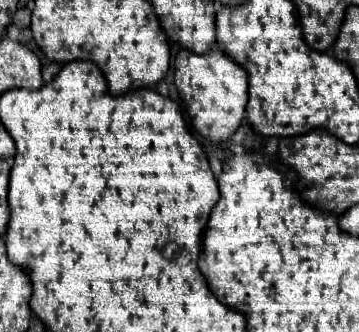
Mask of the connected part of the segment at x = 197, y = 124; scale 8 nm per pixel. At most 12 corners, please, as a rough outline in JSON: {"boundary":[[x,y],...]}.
{"boundary":[[218,46],[182,48],[174,84],[212,142],[242,124],[248,74]]}

